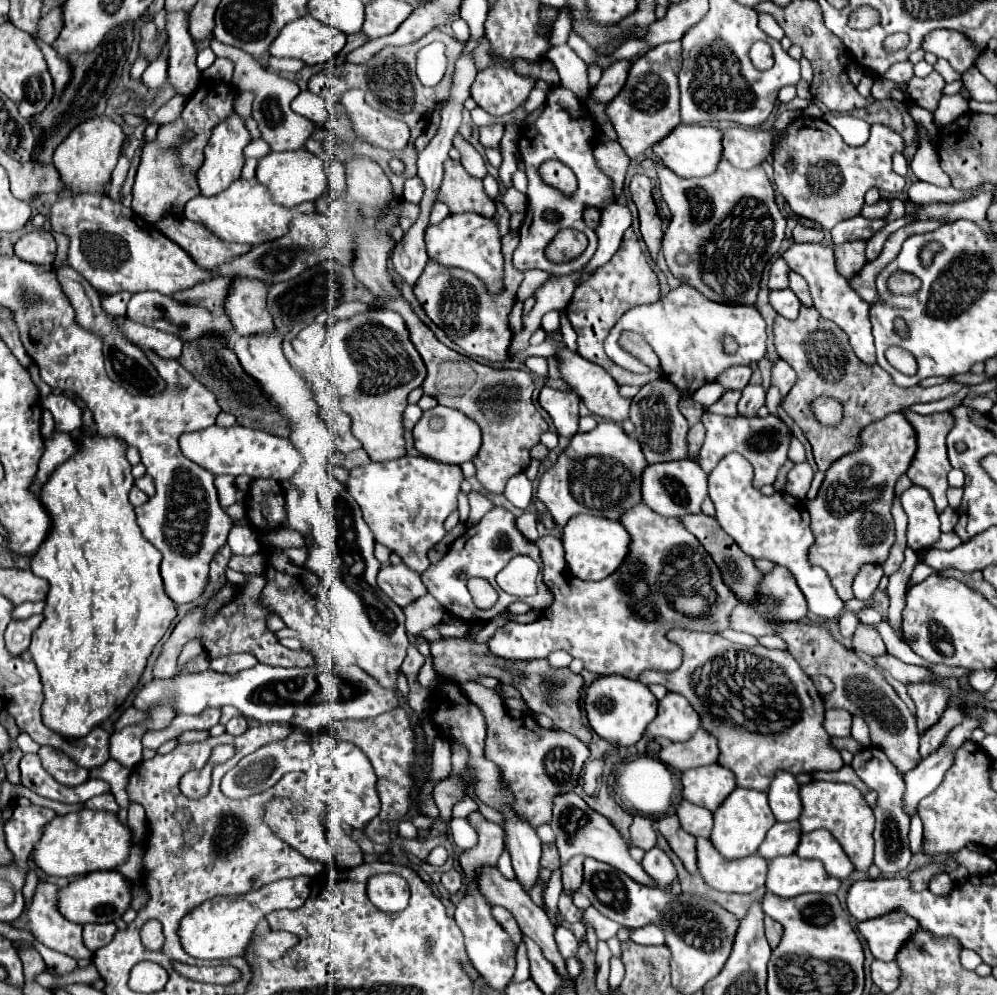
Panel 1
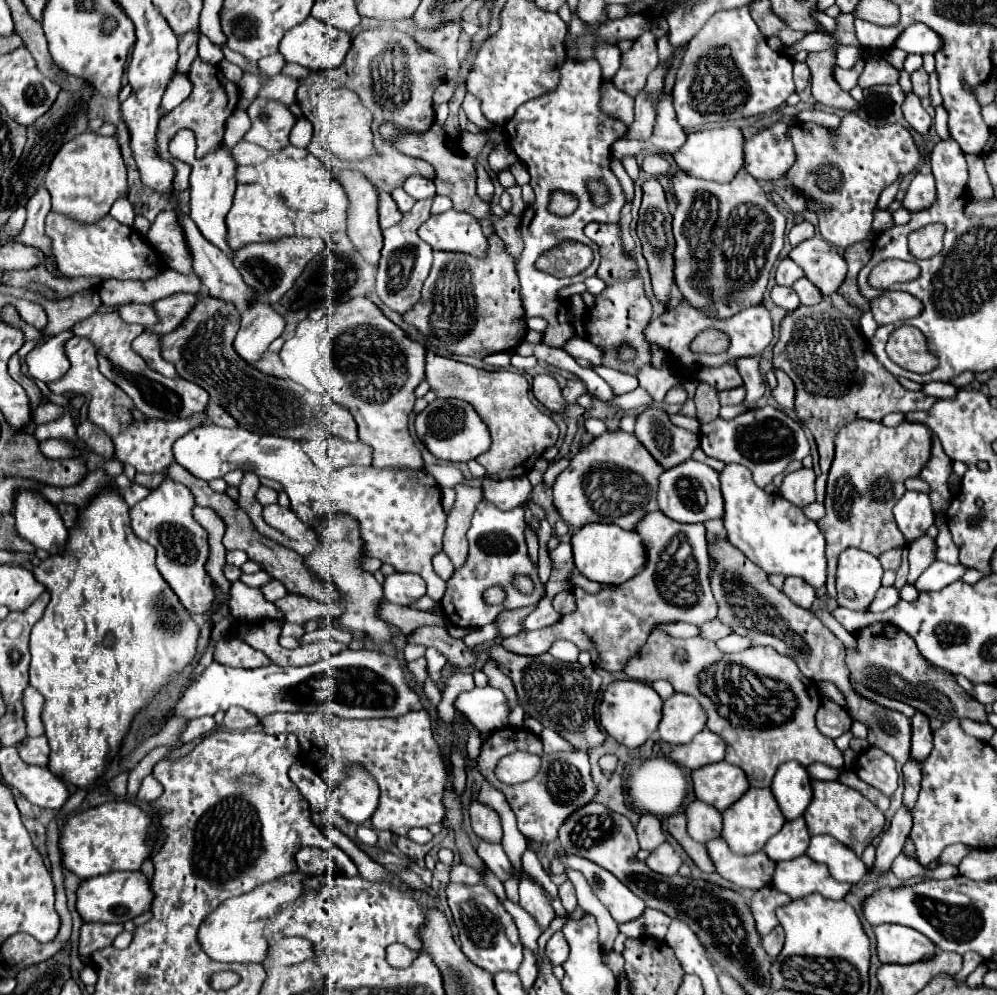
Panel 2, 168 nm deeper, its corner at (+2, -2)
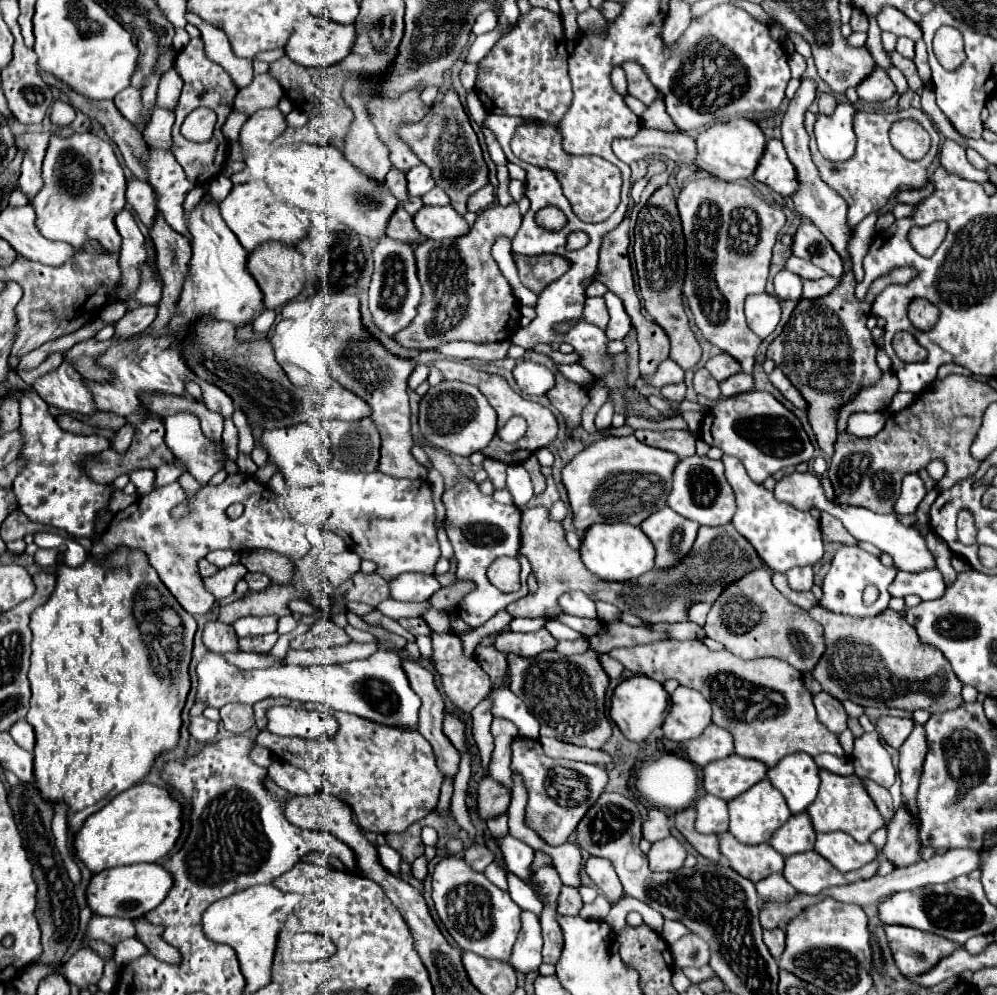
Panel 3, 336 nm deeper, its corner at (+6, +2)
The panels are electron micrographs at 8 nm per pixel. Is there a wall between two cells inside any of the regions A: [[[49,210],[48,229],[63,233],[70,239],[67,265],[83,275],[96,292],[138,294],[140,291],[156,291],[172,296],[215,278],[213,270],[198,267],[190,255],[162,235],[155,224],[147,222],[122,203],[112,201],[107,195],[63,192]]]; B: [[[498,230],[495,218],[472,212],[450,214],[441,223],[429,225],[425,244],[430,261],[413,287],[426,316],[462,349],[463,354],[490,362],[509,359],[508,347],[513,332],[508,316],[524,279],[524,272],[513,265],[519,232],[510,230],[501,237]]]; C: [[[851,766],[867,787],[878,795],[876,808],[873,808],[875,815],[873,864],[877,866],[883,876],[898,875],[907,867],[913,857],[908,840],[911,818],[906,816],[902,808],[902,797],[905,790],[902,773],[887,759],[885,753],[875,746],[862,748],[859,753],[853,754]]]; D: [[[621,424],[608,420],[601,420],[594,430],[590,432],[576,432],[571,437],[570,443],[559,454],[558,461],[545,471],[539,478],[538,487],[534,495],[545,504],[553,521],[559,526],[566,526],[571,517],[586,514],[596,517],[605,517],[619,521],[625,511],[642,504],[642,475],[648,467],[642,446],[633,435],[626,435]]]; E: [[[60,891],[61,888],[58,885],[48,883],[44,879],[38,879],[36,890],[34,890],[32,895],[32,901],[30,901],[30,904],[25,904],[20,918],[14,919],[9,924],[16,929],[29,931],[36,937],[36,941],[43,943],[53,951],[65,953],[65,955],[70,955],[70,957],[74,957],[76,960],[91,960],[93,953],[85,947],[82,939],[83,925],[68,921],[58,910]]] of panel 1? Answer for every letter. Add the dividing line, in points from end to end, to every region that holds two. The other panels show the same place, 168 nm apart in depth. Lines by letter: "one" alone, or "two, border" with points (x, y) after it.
A: one
B: two, border (501, 237), (503, 274), (501, 288), (497, 291), (490, 291), (470, 270), (430, 261)
C: one
D: one
E: one

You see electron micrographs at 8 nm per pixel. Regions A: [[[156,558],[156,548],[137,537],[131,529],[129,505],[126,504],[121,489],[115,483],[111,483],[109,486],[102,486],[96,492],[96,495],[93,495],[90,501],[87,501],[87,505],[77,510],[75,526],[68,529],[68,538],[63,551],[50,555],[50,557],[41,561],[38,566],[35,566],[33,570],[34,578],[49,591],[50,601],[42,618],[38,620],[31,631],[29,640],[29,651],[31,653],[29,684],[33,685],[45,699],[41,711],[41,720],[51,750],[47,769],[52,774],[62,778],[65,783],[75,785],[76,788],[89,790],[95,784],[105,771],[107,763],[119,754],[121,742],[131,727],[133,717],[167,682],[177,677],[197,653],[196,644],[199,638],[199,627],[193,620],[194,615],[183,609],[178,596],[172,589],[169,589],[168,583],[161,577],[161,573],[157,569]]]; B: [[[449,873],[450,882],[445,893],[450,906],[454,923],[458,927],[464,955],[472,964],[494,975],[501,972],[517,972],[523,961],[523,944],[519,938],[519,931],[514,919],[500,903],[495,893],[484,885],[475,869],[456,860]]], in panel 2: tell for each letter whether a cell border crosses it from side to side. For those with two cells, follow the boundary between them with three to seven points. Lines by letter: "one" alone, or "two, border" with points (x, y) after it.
A: one
B: two, border (480, 882), (478, 881), (470, 885), (460, 883), (449, 884)

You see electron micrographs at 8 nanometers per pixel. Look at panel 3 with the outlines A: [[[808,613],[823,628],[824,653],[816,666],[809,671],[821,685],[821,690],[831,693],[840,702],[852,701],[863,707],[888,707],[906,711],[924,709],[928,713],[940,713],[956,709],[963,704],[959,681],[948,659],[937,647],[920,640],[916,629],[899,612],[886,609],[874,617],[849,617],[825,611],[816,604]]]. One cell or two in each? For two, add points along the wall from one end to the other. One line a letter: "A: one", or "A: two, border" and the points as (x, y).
A: one

